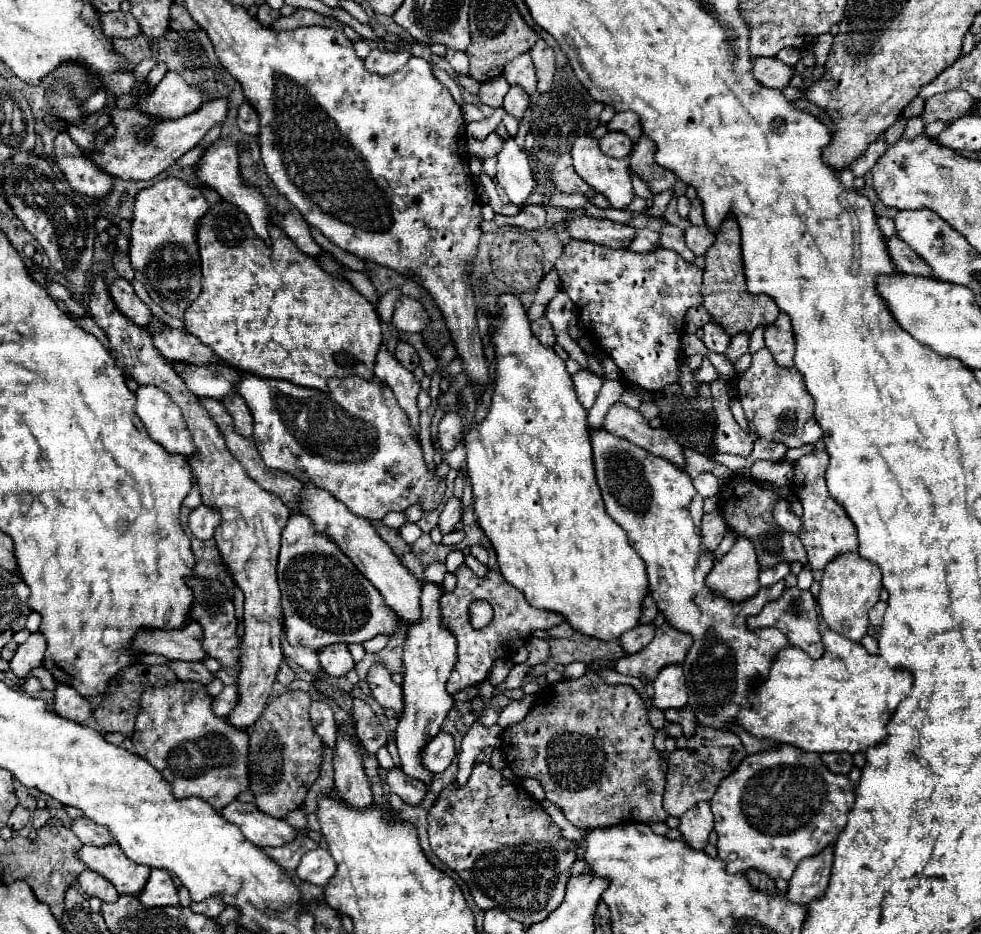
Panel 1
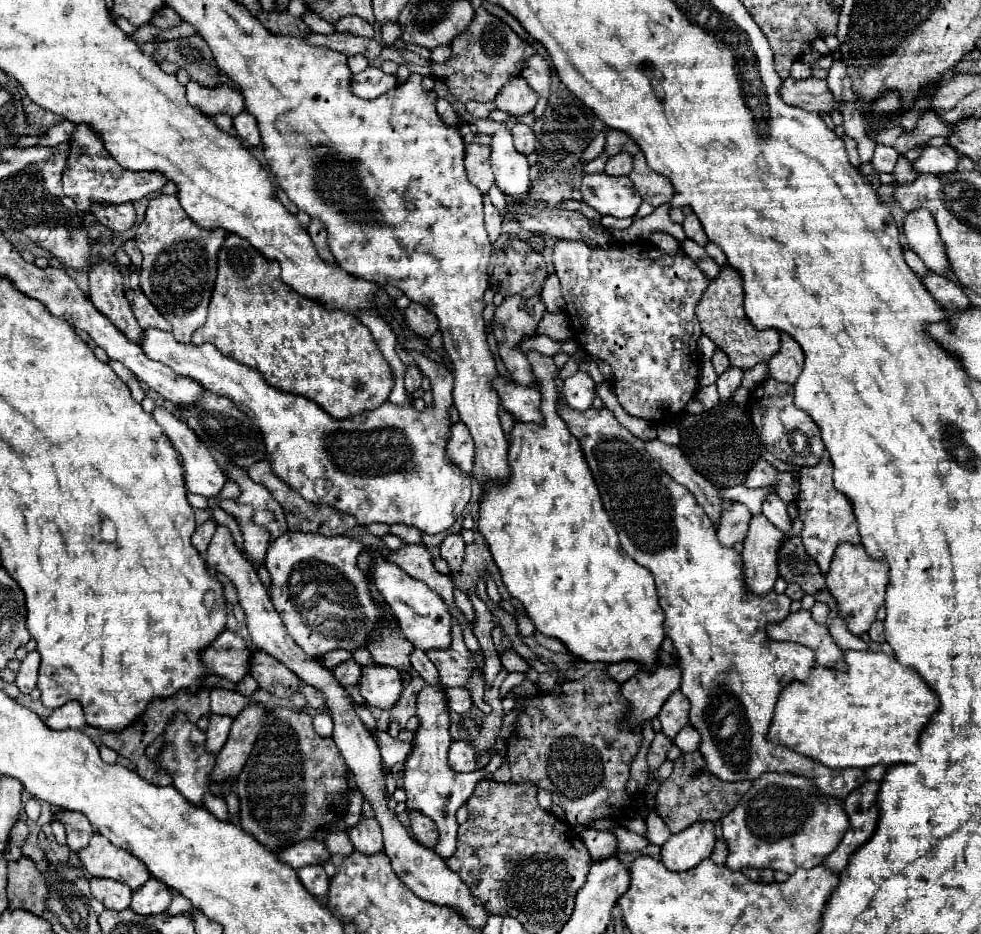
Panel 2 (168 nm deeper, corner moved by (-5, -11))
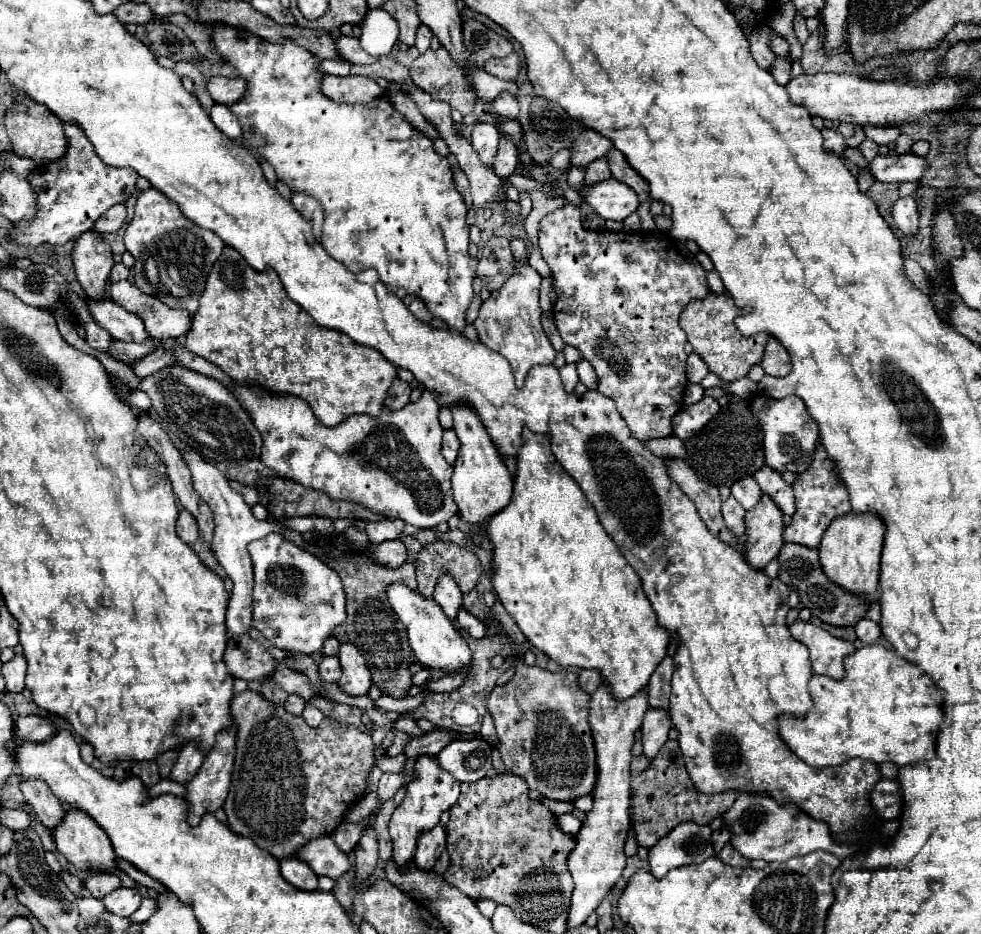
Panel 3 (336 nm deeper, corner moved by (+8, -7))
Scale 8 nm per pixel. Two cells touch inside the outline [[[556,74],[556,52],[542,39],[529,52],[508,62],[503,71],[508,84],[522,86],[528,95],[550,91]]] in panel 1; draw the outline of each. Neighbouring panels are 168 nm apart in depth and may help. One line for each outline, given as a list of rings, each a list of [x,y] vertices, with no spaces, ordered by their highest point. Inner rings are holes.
[[[540,39],[529,51],[531,61],[538,77],[537,91],[546,93],[551,90],[555,75],[557,74],[556,52],[552,46]]]
[[[529,52],[508,62],[504,67],[503,77],[510,85],[522,86],[528,95],[537,91],[538,77]]]

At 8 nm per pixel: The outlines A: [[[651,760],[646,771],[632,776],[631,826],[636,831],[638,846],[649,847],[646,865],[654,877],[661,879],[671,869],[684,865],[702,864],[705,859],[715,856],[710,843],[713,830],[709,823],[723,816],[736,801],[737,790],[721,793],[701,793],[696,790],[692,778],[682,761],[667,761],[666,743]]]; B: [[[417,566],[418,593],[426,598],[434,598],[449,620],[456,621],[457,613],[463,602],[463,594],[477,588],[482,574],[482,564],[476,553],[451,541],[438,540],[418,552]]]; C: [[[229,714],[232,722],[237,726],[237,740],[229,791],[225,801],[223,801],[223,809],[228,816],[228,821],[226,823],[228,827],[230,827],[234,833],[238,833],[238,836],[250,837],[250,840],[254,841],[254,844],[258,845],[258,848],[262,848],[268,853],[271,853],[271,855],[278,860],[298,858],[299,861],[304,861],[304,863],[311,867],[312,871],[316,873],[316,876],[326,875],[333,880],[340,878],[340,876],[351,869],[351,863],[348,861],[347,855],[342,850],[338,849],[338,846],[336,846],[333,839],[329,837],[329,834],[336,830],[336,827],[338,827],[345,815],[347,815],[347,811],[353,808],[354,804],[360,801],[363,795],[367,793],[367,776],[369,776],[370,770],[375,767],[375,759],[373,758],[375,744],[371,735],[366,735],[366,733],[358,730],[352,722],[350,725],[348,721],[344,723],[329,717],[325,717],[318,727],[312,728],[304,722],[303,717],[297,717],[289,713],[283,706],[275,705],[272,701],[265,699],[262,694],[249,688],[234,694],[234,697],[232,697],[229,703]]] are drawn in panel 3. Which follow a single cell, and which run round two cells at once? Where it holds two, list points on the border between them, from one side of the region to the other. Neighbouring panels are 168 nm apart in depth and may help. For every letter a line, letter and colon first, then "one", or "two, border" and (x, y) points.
A: two, border (707, 825), (699, 824), (692, 820), (685, 820), (676, 824), (649, 847)
B: two, border (462, 594), (453, 575), (447, 568), (434, 582), (433, 597)
C: two, border (328, 835), (324, 834), (308, 840), (293, 853), (293, 857)

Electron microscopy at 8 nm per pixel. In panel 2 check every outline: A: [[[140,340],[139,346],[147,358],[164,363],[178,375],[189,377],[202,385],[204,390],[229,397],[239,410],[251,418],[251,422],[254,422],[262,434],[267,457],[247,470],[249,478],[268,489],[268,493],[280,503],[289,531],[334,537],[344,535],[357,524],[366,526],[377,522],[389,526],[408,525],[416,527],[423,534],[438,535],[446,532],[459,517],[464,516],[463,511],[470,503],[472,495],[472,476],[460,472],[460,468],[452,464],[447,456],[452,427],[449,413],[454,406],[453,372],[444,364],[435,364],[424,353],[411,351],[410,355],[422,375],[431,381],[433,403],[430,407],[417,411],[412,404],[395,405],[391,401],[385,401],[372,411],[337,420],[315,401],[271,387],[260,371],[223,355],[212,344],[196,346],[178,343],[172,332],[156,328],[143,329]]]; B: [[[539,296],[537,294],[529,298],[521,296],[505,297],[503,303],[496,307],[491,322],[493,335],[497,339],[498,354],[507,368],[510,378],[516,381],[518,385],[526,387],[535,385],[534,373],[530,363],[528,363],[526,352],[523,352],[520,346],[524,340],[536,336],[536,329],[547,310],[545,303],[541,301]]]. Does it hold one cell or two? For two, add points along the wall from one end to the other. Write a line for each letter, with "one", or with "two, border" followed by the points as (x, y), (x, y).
A: two, border (266, 460), (276, 476), (305, 498), (348, 512), (358, 523)
B: one

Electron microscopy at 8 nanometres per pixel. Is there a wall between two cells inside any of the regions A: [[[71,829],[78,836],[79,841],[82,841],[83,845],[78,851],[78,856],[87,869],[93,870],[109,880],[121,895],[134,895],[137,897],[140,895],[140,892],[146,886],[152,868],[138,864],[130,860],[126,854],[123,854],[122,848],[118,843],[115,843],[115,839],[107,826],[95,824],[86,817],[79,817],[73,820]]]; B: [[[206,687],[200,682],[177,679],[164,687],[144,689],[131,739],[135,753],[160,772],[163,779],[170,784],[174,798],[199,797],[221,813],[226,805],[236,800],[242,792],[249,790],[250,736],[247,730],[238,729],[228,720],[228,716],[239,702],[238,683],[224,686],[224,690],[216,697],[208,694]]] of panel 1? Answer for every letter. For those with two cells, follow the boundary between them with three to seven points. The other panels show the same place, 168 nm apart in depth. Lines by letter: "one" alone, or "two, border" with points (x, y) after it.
A: two, border (114, 843), (102, 846), (83, 845)
B: two, border (215, 697), (212, 705), (213, 710), (218, 715), (227, 717)

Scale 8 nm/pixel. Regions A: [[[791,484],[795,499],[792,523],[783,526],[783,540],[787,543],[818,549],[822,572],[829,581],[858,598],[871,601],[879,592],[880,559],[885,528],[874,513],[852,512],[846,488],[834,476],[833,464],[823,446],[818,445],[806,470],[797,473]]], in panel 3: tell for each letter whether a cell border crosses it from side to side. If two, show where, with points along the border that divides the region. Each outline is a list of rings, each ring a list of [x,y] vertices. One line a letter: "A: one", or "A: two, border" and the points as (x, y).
A: two, border (851, 512), (838, 516), (828, 526), (821, 537), (818, 548)

